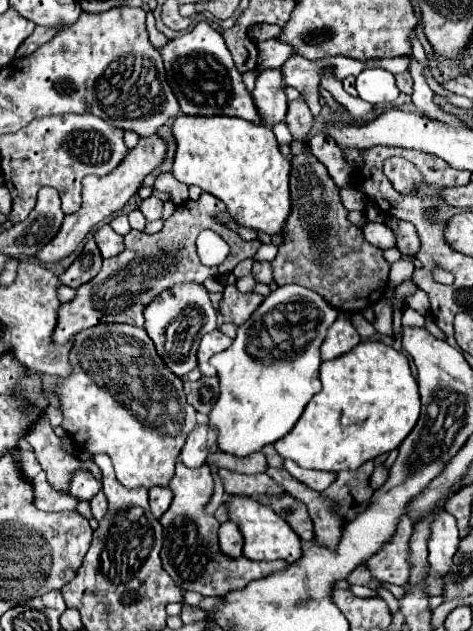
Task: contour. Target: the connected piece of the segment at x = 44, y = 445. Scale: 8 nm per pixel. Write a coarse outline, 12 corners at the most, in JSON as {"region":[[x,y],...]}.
{"region":[[49,420],[37,422],[25,440],[33,446],[47,482],[69,494],[77,470],[97,472],[63,448]]}

